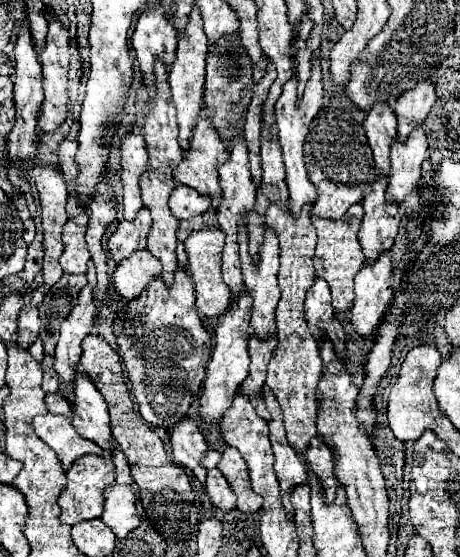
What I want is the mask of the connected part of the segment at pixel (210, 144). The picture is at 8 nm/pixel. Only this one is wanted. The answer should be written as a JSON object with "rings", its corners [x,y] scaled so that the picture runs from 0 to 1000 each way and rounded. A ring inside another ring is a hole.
{"rings":[[[439,194],[417,244],[417,266],[409,280],[383,294],[378,320],[387,330],[400,330],[430,348],[457,352],[461,373],[470,377],[478,373],[478,323],[470,316],[470,294],[483,294],[487,287],[496,287],[496,269],[457,226],[457,215],[448,215]]]}

